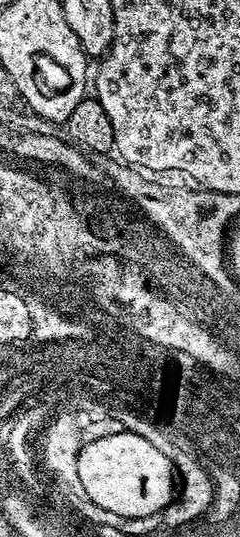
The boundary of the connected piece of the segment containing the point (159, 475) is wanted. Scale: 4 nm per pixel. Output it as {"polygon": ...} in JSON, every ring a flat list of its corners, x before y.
{"polygon":[[136,434,93,440,78,456,78,478,92,504,115,516,146,517,160,513,176,494,176,471,168,457]]}

